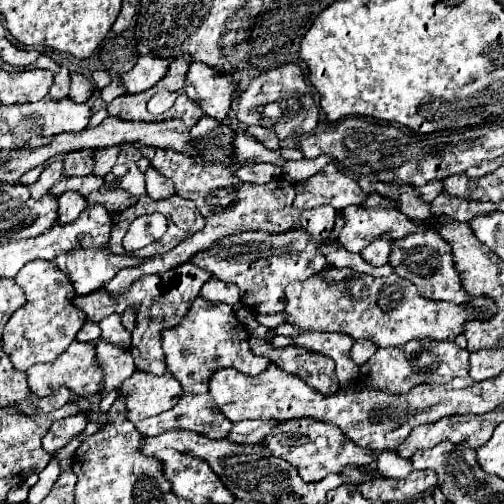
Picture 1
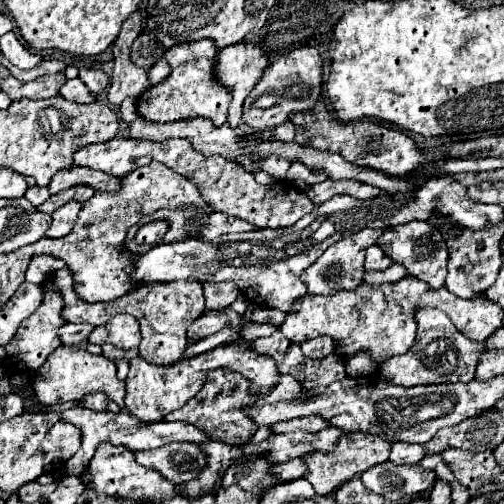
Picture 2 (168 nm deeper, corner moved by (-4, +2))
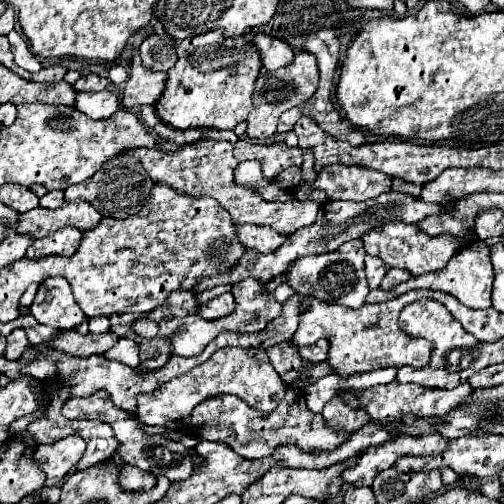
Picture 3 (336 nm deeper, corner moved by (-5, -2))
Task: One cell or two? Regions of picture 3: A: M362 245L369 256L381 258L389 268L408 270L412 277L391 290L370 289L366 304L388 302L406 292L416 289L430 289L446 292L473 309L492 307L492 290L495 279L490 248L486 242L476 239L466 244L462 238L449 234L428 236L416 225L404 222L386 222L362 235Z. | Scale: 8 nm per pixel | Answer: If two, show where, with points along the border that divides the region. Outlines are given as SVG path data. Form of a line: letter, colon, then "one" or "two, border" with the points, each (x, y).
A: two, border (466, 244), (444, 266), (434, 271), (413, 276)

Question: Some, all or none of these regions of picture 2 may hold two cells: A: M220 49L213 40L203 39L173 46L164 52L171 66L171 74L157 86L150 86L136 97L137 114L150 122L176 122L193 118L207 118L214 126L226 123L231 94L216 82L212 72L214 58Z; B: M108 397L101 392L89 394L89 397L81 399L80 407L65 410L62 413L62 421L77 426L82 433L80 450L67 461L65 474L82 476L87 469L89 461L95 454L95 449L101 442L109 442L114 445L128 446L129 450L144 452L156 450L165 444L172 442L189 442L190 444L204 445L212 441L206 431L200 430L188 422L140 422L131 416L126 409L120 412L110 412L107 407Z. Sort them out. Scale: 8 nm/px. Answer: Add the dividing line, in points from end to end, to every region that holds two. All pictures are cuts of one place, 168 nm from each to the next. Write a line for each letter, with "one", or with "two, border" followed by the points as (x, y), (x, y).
A: one
B: two, border (80, 407), (94, 409), (107, 410)

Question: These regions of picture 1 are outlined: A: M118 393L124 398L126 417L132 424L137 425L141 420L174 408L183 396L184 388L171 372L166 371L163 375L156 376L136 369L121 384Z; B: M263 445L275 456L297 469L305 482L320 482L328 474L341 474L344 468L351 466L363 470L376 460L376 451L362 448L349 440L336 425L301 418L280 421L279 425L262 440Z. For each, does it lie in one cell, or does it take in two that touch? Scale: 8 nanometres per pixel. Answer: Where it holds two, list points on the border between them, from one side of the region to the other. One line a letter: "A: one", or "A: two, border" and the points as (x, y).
A: one
B: one

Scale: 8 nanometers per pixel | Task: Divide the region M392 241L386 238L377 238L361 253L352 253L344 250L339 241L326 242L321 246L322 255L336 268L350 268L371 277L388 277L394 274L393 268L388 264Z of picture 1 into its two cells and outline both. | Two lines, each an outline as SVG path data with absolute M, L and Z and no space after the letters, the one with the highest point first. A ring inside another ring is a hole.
M377 238L361 252L361 256L365 262L372 266L383 266L388 263L390 250L392 249L392 241L386 238Z
M339 241L326 242L321 246L322 255L330 264L334 264L336 268L350 268L355 272L360 272L371 277L388 277L394 274L390 264L383 266L372 266L363 260L361 253L352 253L344 250L339 244Z

